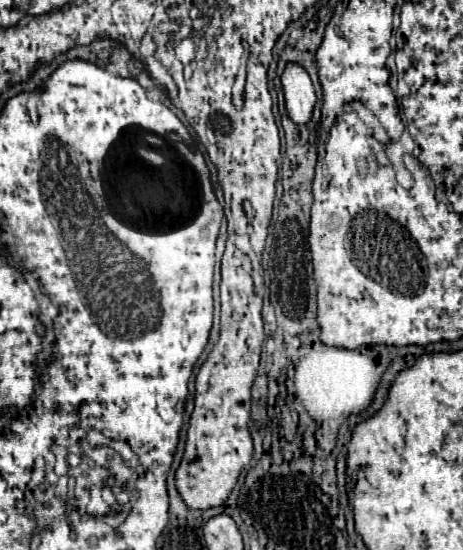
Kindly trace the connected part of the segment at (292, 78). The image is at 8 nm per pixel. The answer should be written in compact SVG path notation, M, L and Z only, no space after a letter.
M287 65L283 81L287 113L295 123L307 123L315 105L315 89L301 65Z

